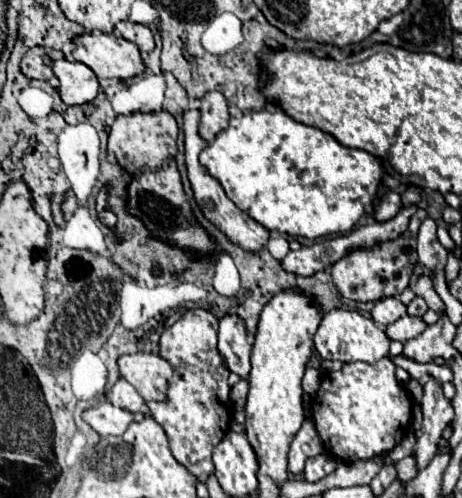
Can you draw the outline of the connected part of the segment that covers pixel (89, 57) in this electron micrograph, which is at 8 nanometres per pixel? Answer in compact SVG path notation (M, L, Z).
M88 32L72 38L72 56L86 64L98 78L132 78L144 72L138 48L114 34Z

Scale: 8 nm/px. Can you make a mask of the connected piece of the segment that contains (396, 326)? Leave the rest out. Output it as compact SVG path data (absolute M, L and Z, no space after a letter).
M402 316L398 318L394 324L390 324L386 328L386 336L390 340L398 340L398 342L406 342L406 340L412 340L416 336L420 336L424 330L428 328L428 324L422 320L422 318L416 318L416 316Z

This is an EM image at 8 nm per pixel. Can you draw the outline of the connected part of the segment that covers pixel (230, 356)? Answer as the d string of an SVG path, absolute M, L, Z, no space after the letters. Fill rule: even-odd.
M226 314L220 318L218 350L226 368L246 378L250 374L252 344L246 338L246 326L238 314Z

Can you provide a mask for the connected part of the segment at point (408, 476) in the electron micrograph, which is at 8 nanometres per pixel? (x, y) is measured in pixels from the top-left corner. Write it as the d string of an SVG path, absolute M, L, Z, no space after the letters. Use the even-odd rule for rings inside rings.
M404 458L396 464L398 470L398 480L402 482L410 482L416 474L418 474L418 466L416 466L416 458Z

